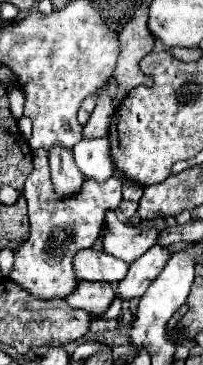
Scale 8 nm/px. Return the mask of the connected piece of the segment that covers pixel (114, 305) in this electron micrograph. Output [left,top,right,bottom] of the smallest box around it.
[90,297,122,319]

